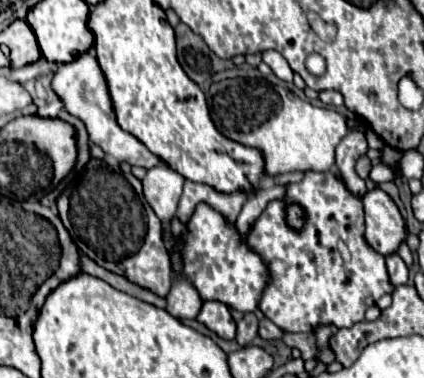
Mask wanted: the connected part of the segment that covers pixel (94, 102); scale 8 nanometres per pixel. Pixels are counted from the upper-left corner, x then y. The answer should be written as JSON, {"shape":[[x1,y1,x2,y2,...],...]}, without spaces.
{"shape":[[85,52,69,64,59,64,59,70,53,76,53,90,65,102,65,108,73,116,77,116,85,122,91,142,101,146,107,156,111,156,119,162,129,162,131,166,143,166,143,168,151,168,155,164,161,164,161,160,155,154,151,154,135,136,131,136,129,132,125,132,117,124,113,106,111,106,111,98,109,98,109,90,107,90,103,72,101,72,93,52]]}

